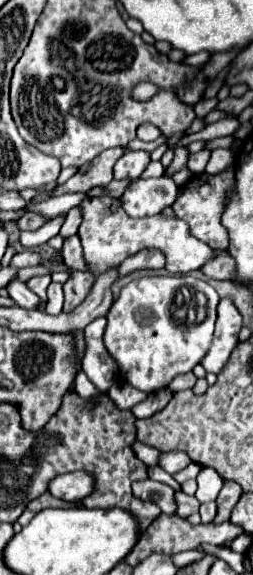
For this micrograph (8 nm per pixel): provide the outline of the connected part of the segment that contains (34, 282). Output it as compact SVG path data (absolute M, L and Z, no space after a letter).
M43 275L43 277L31 277L29 281L27 281L27 287L31 289L31 291L35 291L43 301L47 301L47 285L51 283L51 277L49 275Z

